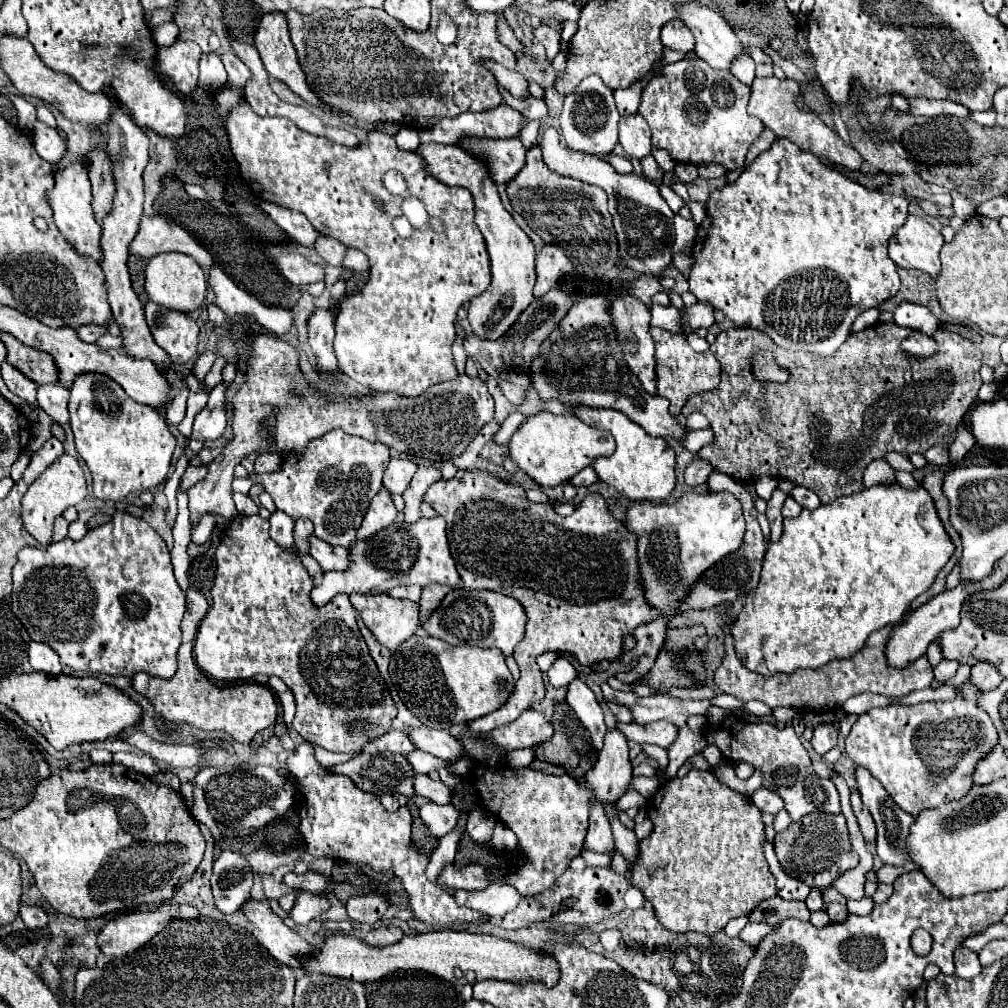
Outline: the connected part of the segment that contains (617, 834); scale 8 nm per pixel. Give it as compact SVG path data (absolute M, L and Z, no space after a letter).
M614 814L614 818L610 818L610 824L612 824L612 832L614 832L614 838L616 838L616 850L622 852L626 858L628 858L628 878L630 878L630 868L634 864L634 858L638 854L638 838L634 834L634 830L626 828L618 814Z

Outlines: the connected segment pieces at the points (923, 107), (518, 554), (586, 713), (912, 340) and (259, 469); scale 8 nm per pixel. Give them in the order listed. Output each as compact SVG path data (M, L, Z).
M906 98L910 104L912 116L958 116L970 118L970 110L962 104L954 104L950 100L930 100L930 98Z
M458 470L450 480L440 478L434 482L424 494L424 500L446 520L450 552L460 572L462 586L466 590L498 590L514 596L528 614L526 636L514 650L514 658L520 666L516 688L500 710L468 722L472 734L488 734L498 726L514 722L524 710L544 698L546 686L542 672L534 662L538 654L558 650L570 652L582 666L594 666L602 660L612 662L620 658L620 642L624 634L634 632L638 624L650 622L658 616L658 610L644 600L642 582L638 578L636 536L612 518L604 498L598 494L588 494L570 516L562 518L550 508L550 504L530 502L524 488L518 484L506 484L478 470Z
M574 678L568 684L566 704L574 710L574 714L578 716L578 720L592 734L594 748L602 748L602 740L604 740L604 734L606 734L604 714L602 714L600 704L596 702L594 692L580 678Z
M912 330L910 338L906 338L902 342L902 352L910 358L918 358L918 360L924 360L924 358L930 358L934 356L934 352L938 352L938 344L932 336L924 334L922 330Z
M262 453L254 464L255 472L258 474L275 472L280 466L282 466L282 458L277 453Z

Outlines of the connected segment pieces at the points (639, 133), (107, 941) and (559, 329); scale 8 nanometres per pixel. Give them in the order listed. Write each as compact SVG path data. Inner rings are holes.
M640 114L620 120L620 144L628 158L644 158L652 152L650 126Z
M160 906L154 912L134 912L110 920L98 932L98 948L106 956L124 956L144 946L174 918L196 918L198 910L192 906Z
M592 294L592 296L576 298L572 308L566 312L566 316L554 328L554 332L540 344L540 352L534 358L532 368L530 368L532 386L542 400L560 398L566 406L588 404L594 408L614 408L614 410L620 410L622 414L626 414L636 424L640 424L650 436L660 436L660 438L672 436L678 444L684 444L684 436L686 436L688 428L680 426L678 420L668 412L666 398L650 396L644 392L640 380L630 372L630 368L622 356L622 350L616 340L616 330L612 326L612 316L610 316L612 300L616 300L616 298L618 298L618 294Z

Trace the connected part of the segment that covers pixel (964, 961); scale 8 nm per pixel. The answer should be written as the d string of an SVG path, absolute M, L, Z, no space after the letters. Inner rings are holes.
M964 946L956 948L956 952L954 952L954 964L956 964L956 974L960 978L964 978L964 980L972 980L982 970L982 966L978 962L978 954L968 950L968 948L964 948Z

